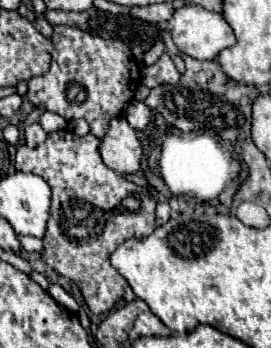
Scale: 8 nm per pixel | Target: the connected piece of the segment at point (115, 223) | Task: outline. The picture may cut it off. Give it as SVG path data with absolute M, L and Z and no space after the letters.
M58 130L50 132L42 144L36 148L28 148L26 144L20 144L16 148L16 170L22 172L32 172L42 176L50 188L52 188L52 204L50 204L50 218L48 218L48 228L42 238L44 250L42 258L46 264L60 276L76 282L80 292L84 294L84 302L94 314L102 314L110 310L124 292L126 280L112 268L110 264L110 254L126 240L126 238L146 238L154 232L156 228L156 218L154 218L154 208L156 202L150 196L146 188L140 188L132 182L128 182L124 176L118 172L110 170L98 154L98 144L100 140L92 134L86 136L76 136L70 130Z

